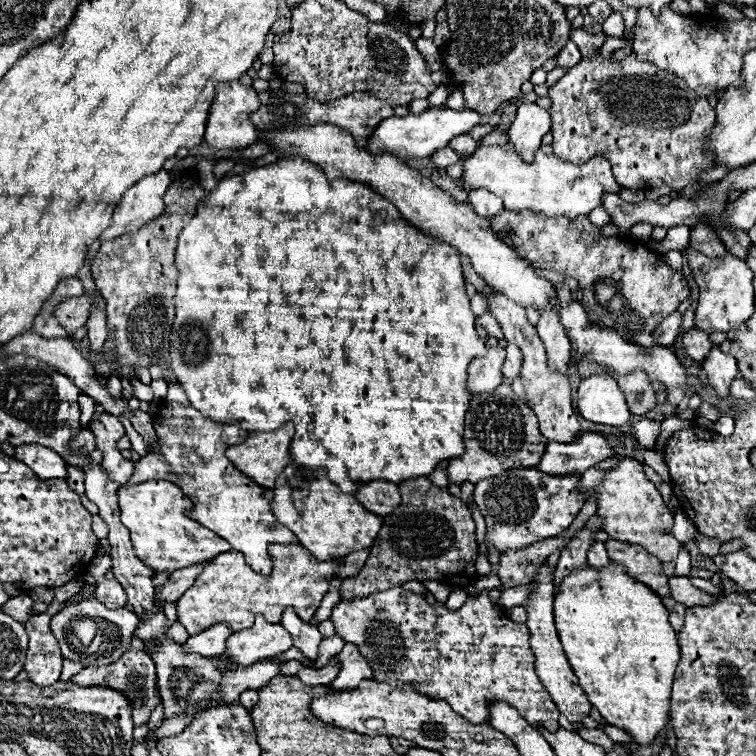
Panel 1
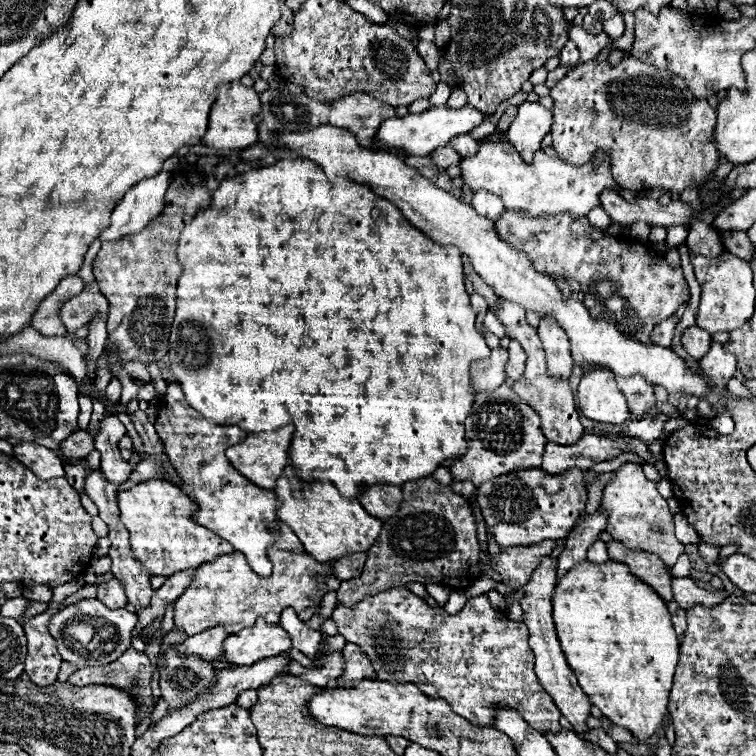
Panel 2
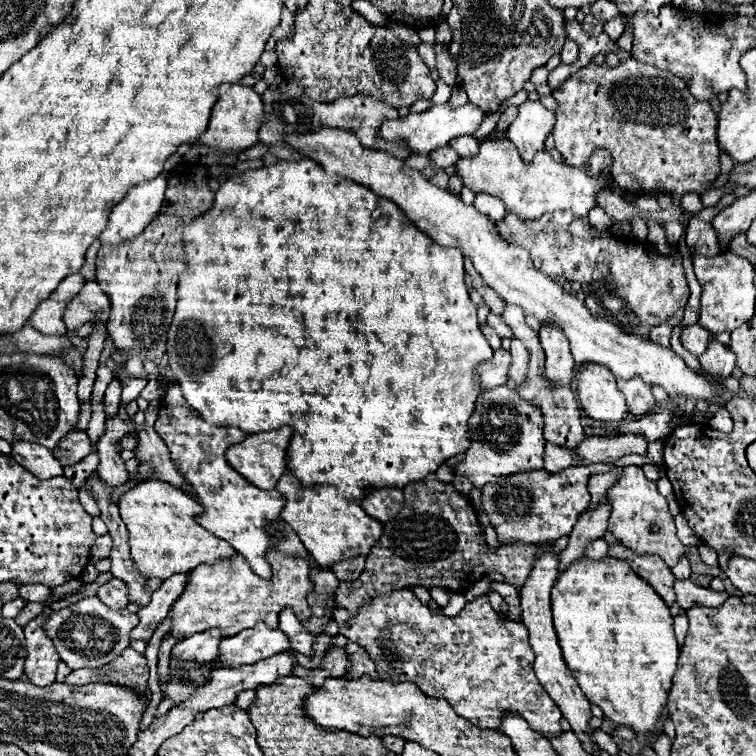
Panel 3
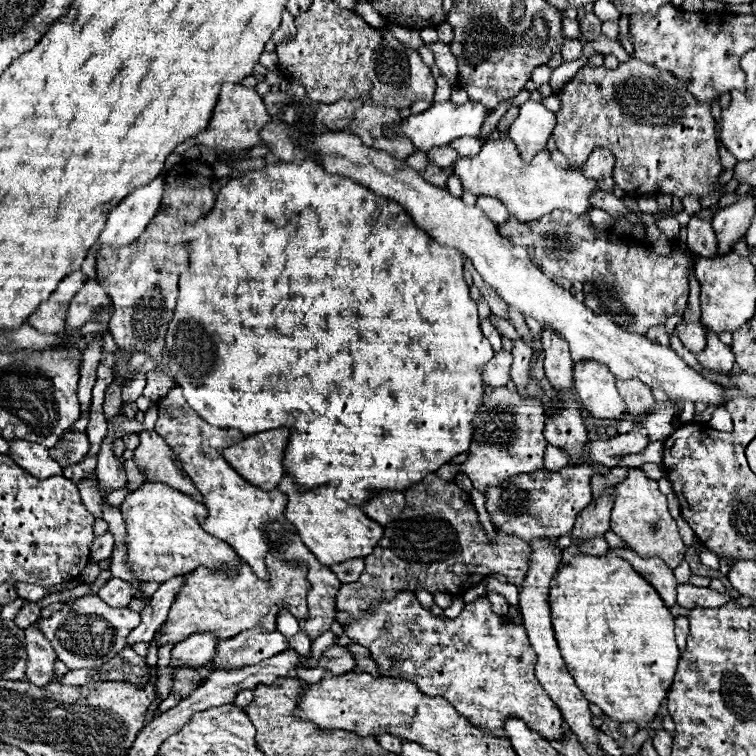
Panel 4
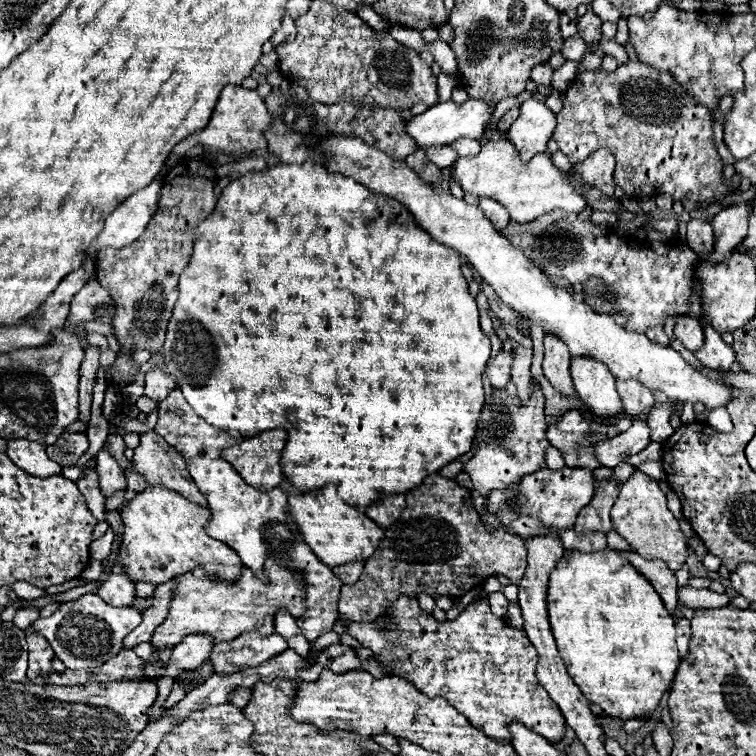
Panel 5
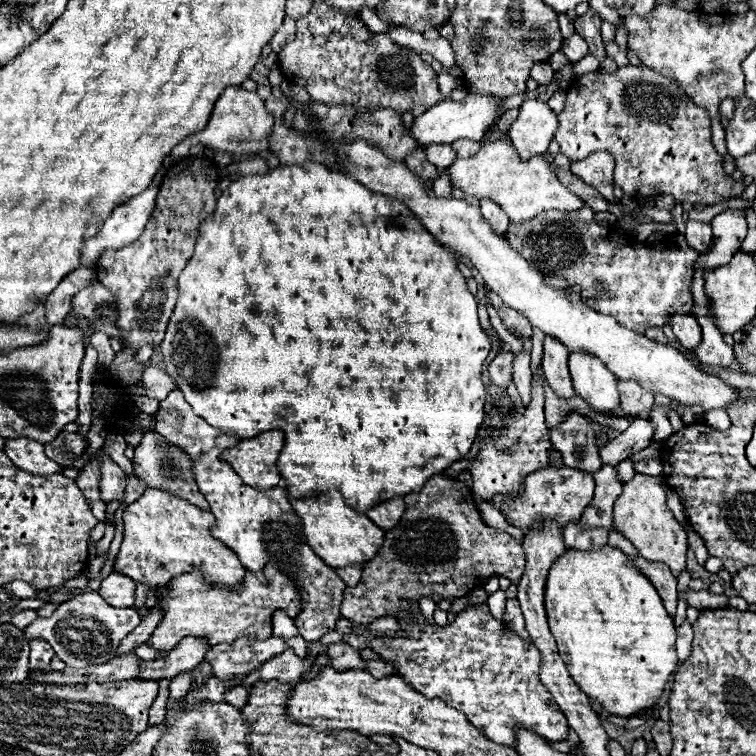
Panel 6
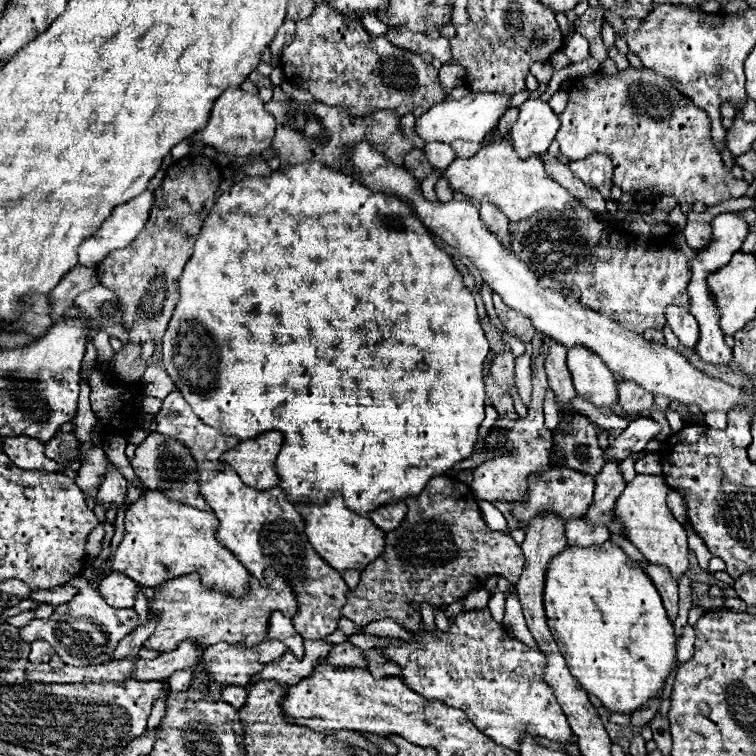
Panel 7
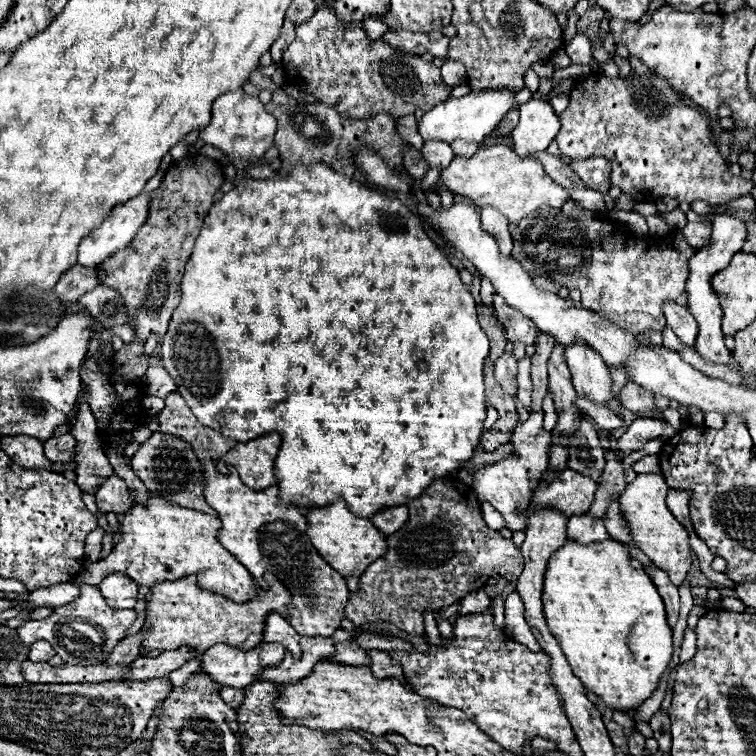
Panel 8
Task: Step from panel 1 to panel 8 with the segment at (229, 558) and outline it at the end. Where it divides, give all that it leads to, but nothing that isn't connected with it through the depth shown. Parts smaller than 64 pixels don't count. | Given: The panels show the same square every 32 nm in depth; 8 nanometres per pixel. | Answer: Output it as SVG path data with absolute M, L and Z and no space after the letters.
M267 572L265 578L269 587L264 590L254 580L256 596L252 600L242 602L242 604L236 604L234 600L230 600L222 594L200 588L198 578L194 574L184 576L180 580L172 580L172 582L158 582L156 586L152 586L152 592L146 596L146 622L144 622L144 626L150 626L152 630L150 630L148 638L142 642L142 648L144 650L178 650L182 644L188 644L188 646L196 648L198 652L204 652L214 644L230 644L230 646L238 646L238 648L244 648L244 650L254 648L262 640L268 614L280 612L280 614L288 616L288 606L292 602L288 588L284 588L284 584L274 574Z

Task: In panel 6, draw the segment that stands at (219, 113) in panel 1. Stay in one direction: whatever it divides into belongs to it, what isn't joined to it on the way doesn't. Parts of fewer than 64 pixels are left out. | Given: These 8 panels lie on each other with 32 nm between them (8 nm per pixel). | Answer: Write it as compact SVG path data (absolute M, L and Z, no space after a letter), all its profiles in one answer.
M228 86L218 98L208 126L178 143L172 149L171 155L175 158L186 157L190 148L197 144L230 154L256 154L258 150L268 148L268 132L272 132L272 126L274 118L272 114L268 114L268 110L264 108L264 100L260 100L256 92L248 92L240 86Z

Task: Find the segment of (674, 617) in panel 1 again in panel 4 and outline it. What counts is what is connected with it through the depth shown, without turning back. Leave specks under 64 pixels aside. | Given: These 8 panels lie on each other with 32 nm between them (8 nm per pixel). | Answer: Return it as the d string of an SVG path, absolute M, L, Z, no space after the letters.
M676 616L676 642L680 652L686 648L686 638L688 638L688 618Z

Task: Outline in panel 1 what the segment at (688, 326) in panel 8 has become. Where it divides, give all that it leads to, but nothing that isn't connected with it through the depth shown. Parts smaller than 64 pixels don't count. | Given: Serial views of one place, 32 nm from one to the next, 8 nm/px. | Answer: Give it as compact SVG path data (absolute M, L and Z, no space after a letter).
M692 328L692 330L686 330L684 332L684 348L686 348L686 354L702 364L704 362L704 356L708 356L708 352L712 350L712 342L708 340L708 334L698 330L698 328Z

